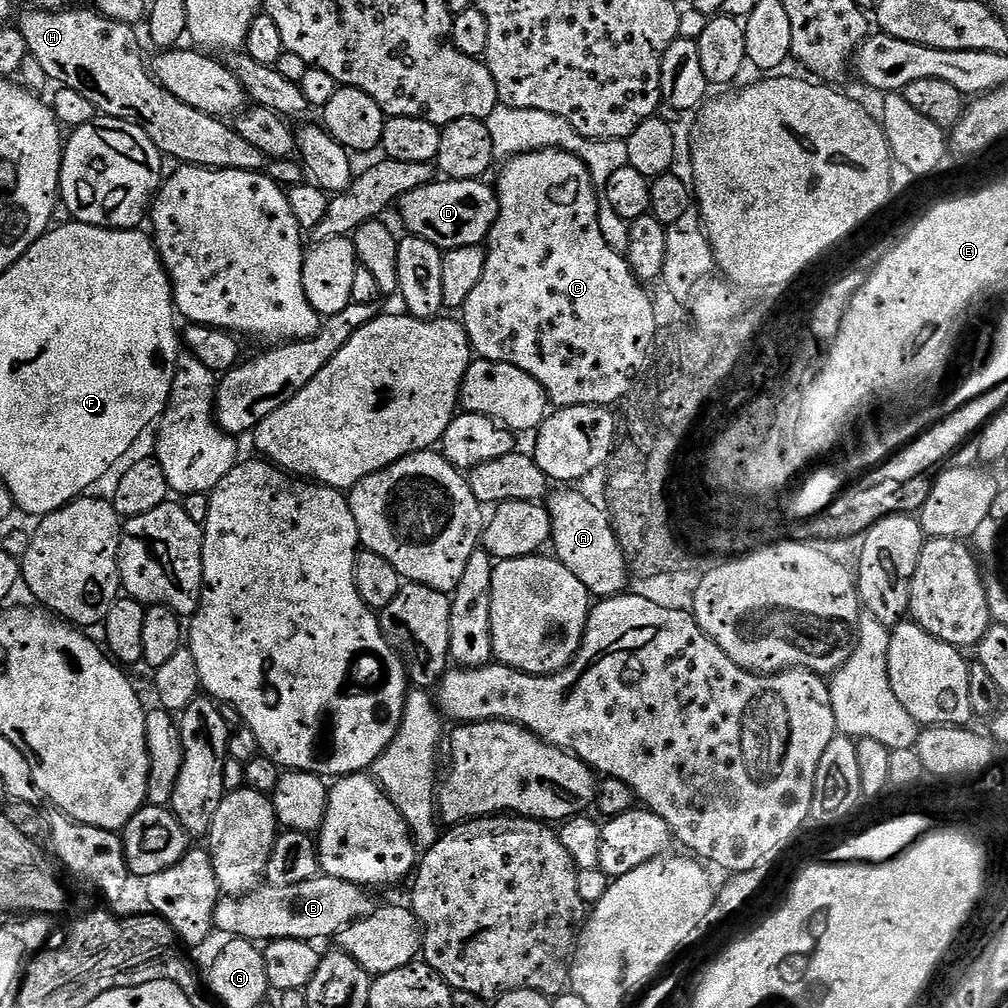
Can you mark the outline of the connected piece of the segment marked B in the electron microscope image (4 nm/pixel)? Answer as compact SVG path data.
M316 876L310 882L298 882L298 886L261 886L247 896L224 896L216 901L216 909L212 915L212 923L215 931L225 932L225 937L239 938L253 942L267 942L270 940L306 940L309 942L321 942L339 937L350 925L366 918L376 911L377 901L372 901L372 896L367 887L346 882L342 878Z

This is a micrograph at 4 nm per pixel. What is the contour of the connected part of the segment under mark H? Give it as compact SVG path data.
M39 10L25 11L25 16L18 21L22 38L26 38L28 55L53 80L53 85L78 90L86 102L90 102L100 116L109 116L122 122L130 122L158 146L165 157L173 156L180 160L181 165L194 168L221 168L222 170L261 171L266 164L266 157L242 134L236 132L231 123L225 122L219 116L211 116L202 110L194 110L194 106L186 106L170 90L166 90L152 75L146 60L140 57L140 40L136 37L137 29L131 24L114 22L101 16L95 10L89 12L42 12Z

